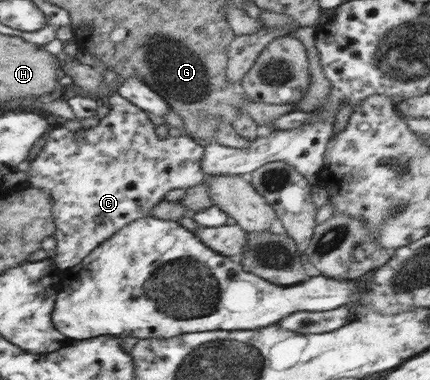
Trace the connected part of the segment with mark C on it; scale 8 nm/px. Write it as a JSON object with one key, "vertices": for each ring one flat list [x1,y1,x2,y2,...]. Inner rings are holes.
{"vertices":[[116,90,110,93,112,111,92,128,72,131,60,125,52,130,43,151,32,162,28,171,32,188,44,189,54,197,54,215,58,226,57,255,55,263,62,270,70,270,81,265,96,249,112,240,116,234,136,221,155,215,155,210,166,201,168,193,174,189,190,189,207,181,204,171,204,156,207,147,196,143,192,135,160,137,156,123,147,111,132,103]]}

